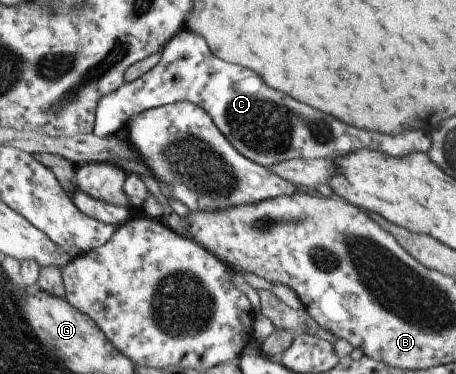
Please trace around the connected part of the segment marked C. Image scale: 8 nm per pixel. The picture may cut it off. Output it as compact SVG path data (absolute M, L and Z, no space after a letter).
M184 28L168 39L160 50L160 56L160 60L140 78L125 81L100 98L94 110L92 133L100 138L114 135L125 128L130 118L144 110L188 101L200 106L210 116L214 126L244 158L263 167L294 158L332 160L360 149L380 150L396 158L430 150L431 137L420 130L380 136L354 126L348 128L346 124L320 112L316 128L316 110L292 100L286 94L270 90L253 70L216 58L208 50L204 38Z

